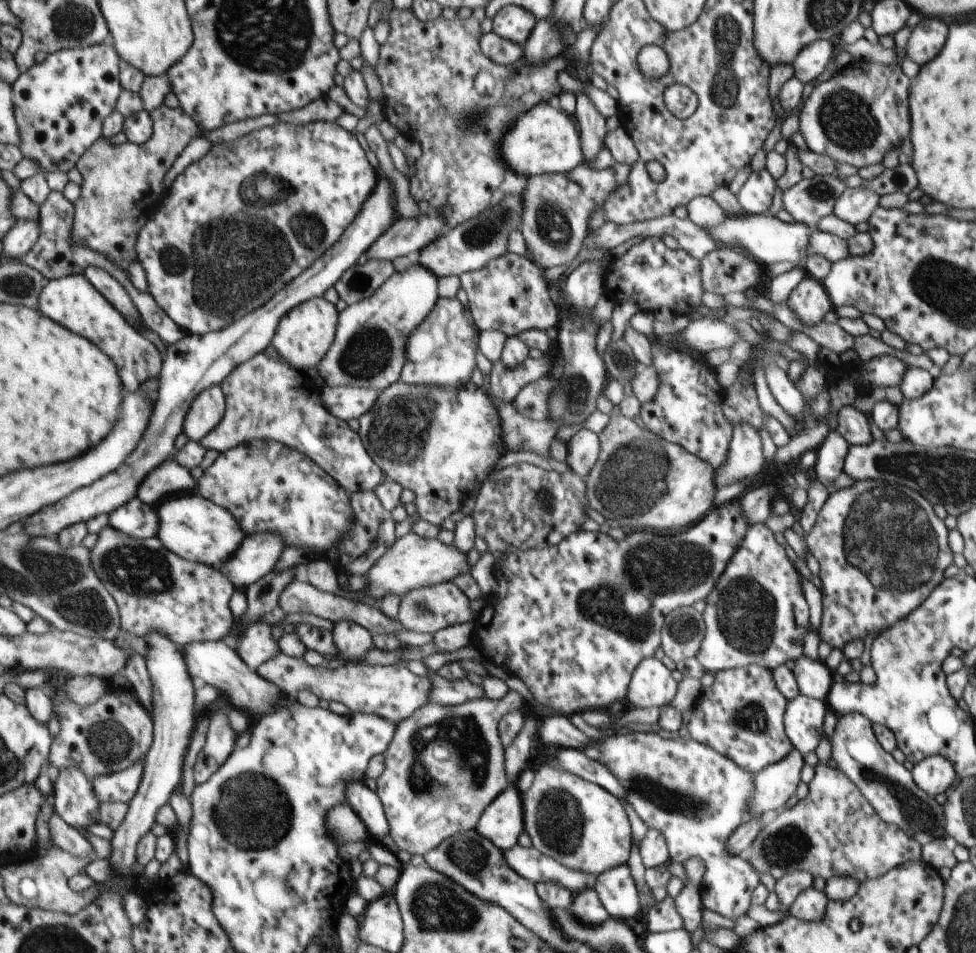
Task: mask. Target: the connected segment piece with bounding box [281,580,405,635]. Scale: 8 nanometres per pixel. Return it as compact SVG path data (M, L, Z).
M294 580L286 588L281 597L281 607L287 614L298 614L299 612L313 614L330 620L334 624L343 621L354 622L356 625L361 625L369 634L392 635L394 632L405 630L397 619L386 617L378 608L367 606L355 599L348 599L346 596L322 592L314 584L302 582L302 580Z

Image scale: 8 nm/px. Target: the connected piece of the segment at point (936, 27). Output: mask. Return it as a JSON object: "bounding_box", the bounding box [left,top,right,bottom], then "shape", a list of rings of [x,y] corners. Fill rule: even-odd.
{"bounding_box":[905,18,948,65],"shape":[[[924,18],[912,30],[905,52],[919,65],[932,61],[944,47],[948,35],[948,21],[943,18]]]}

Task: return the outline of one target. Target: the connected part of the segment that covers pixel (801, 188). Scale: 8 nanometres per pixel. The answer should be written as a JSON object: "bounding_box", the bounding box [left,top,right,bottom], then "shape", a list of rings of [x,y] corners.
{"bounding_box":[783,175,846,230],"shape":[[[816,175],[810,180],[800,180],[798,184],[783,192],[783,210],[786,210],[795,222],[806,224],[812,230],[817,229],[818,222],[833,213],[836,200],[845,192],[846,188],[842,183],[842,178],[839,178],[838,175]]]}

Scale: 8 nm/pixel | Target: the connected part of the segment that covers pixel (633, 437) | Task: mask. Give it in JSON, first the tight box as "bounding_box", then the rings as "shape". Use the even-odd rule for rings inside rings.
{"bounding_box":[586,415,716,530],"shape":[[[611,415],[610,422],[598,435],[599,458],[589,473],[586,494],[589,506],[602,517],[620,523],[623,530],[638,526],[654,526],[654,530],[682,530],[693,526],[694,520],[705,519],[706,512],[714,504],[716,484],[714,484],[714,468],[700,457],[694,456],[681,445],[666,441],[657,433],[651,432],[634,419],[623,415]]]}

